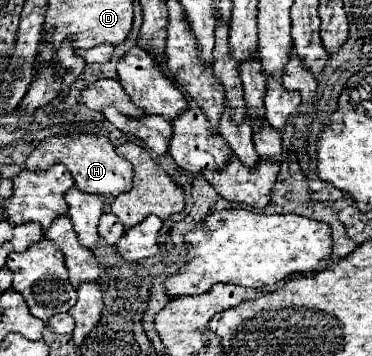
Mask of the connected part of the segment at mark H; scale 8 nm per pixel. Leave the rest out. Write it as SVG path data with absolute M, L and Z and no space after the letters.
M64 134L64 136L50 136L42 140L34 152L26 160L26 168L50 168L52 164L64 164L70 174L76 180L76 186L88 194L98 194L98 196L118 196L124 194L132 188L132 164L124 158L120 158L114 152L114 146L110 140L102 134Z

